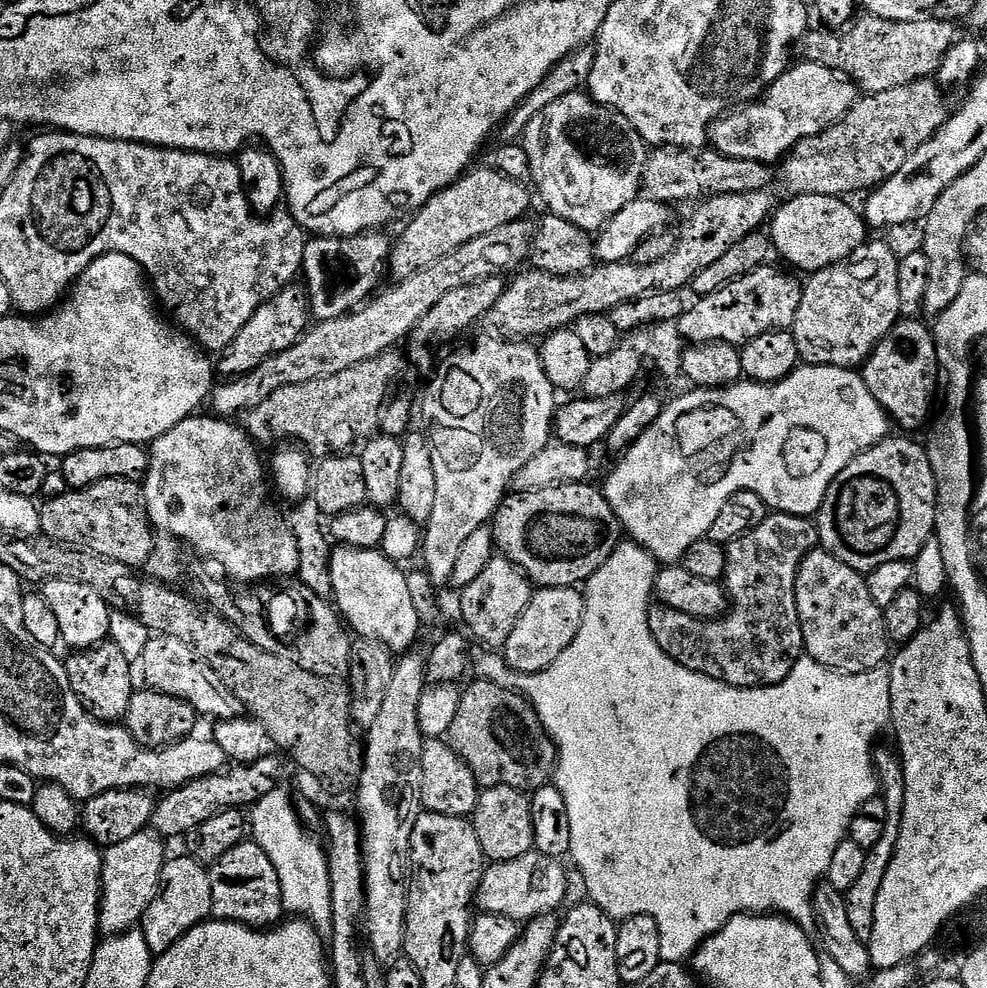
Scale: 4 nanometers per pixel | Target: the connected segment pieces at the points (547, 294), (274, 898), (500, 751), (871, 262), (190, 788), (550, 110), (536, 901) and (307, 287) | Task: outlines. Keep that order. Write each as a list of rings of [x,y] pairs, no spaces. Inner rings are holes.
[[[746,192],[704,200],[696,208],[697,212],[685,222],[680,241],[673,246],[672,252],[650,264],[600,264],[595,270],[570,277],[552,276],[535,270],[521,271],[515,277],[517,280],[505,287],[502,298],[498,298],[493,306],[490,321],[508,338],[544,338],[559,333],[559,328],[567,324],[575,325],[583,316],[603,316],[632,300],[679,293],[680,288],[688,288],[707,267],[718,262],[732,246],[755,233],[764,219],[764,223],[769,219],[774,203],[768,196],[764,192]]]
[[[242,842],[230,854],[222,857],[217,864],[208,868],[210,878],[210,898],[212,899],[212,916],[218,920],[227,920],[230,924],[242,924],[249,930],[268,930],[279,925],[285,919],[279,879],[264,852],[253,842]]]
[[[480,678],[475,682],[477,684],[463,689],[458,714],[455,715],[454,722],[450,722],[447,743],[452,745],[452,749],[467,766],[481,789],[510,786],[519,792],[531,794],[537,788],[545,787],[550,780],[549,765],[548,768],[544,764],[536,764],[533,768],[528,765],[536,752],[534,745],[524,744],[521,748],[508,748],[504,752],[504,711],[520,716],[524,708],[526,712],[525,701],[519,695],[499,688],[489,680]]]
[[[874,240],[857,252],[851,262],[833,264],[831,268],[823,268],[821,272],[813,272],[807,277],[808,284],[806,280],[802,288],[802,302],[798,306],[796,322],[790,329],[804,364],[857,369],[901,319],[898,302],[900,256],[890,245]]]
[[[270,755],[247,766],[233,767],[232,773],[229,771],[227,774],[208,776],[205,779],[196,780],[193,784],[185,784],[183,788],[171,789],[165,795],[168,797],[157,803],[152,815],[151,827],[155,835],[160,838],[164,838],[163,836],[187,837],[195,828],[202,826],[202,822],[215,816],[217,812],[244,810],[256,805],[260,799],[278,788],[276,779],[280,776],[280,764],[276,759],[275,755]]]
[[[583,91],[563,96],[530,121],[522,129],[522,136],[528,139],[525,150],[530,170],[530,180],[536,183],[535,195],[544,199],[544,204],[553,212],[557,221],[573,224],[589,234],[599,233],[624,206],[638,199],[642,192],[642,161],[636,157],[636,148],[612,124],[600,120],[606,116],[605,109],[597,106],[592,97]],[[548,136],[556,136],[560,144],[548,148]]]
[[[533,850],[522,858],[514,858],[505,864],[489,863],[480,879],[480,886],[474,900],[481,913],[505,916],[517,922],[527,922],[536,916],[555,913],[556,907],[568,892],[568,880],[559,859],[540,855]]]
[[[384,234],[309,239],[304,245],[302,287],[308,296],[311,319],[333,320],[357,311],[377,291],[380,275],[385,275],[389,263],[389,251],[390,240]]]

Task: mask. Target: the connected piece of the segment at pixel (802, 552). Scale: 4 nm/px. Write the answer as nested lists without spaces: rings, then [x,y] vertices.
[[[773,511],[758,527],[750,530],[750,534],[727,545],[722,587],[727,592],[731,607],[721,620],[707,621],[708,632],[704,632],[704,636],[708,636],[708,640],[704,640],[704,636],[696,636],[696,640],[684,648],[684,656],[679,656],[676,663],[732,688],[772,688],[781,684],[792,673],[792,667],[804,652],[796,605],[796,579],[806,554],[813,551],[817,544],[818,529],[809,517]]]

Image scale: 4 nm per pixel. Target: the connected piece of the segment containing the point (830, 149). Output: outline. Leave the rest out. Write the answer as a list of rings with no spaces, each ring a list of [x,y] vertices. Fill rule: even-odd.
[[[935,79],[910,82],[910,86],[898,86],[898,90],[886,90],[882,94],[868,94],[859,99],[853,108],[825,132],[798,142],[783,161],[788,175],[789,193],[797,196],[839,196],[852,198],[855,192],[867,193],[898,173],[908,158],[930,139],[950,117],[950,109],[944,101],[945,89]]]

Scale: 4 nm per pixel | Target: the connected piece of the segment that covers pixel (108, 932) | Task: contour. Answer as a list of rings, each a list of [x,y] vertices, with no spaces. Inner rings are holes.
[[[142,831],[134,834],[134,838],[126,838],[126,842],[118,842],[118,846],[110,846],[103,853],[100,865],[99,931],[105,937],[113,938],[133,931],[143,921],[144,911],[156,899],[161,887],[160,871],[166,863],[164,848],[158,843],[155,835]]]

